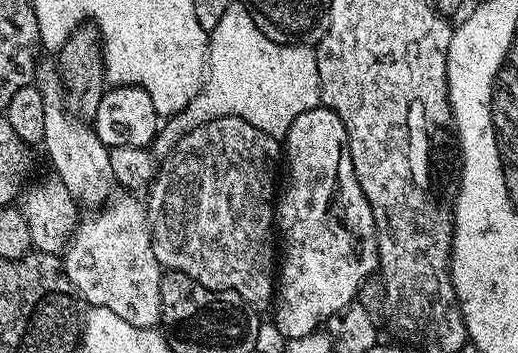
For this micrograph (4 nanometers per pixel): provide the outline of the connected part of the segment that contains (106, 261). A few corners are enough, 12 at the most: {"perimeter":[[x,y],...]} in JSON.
{"perimeter":[[139,197],[81,217],[62,255],[89,307],[156,328],[160,275]]}

